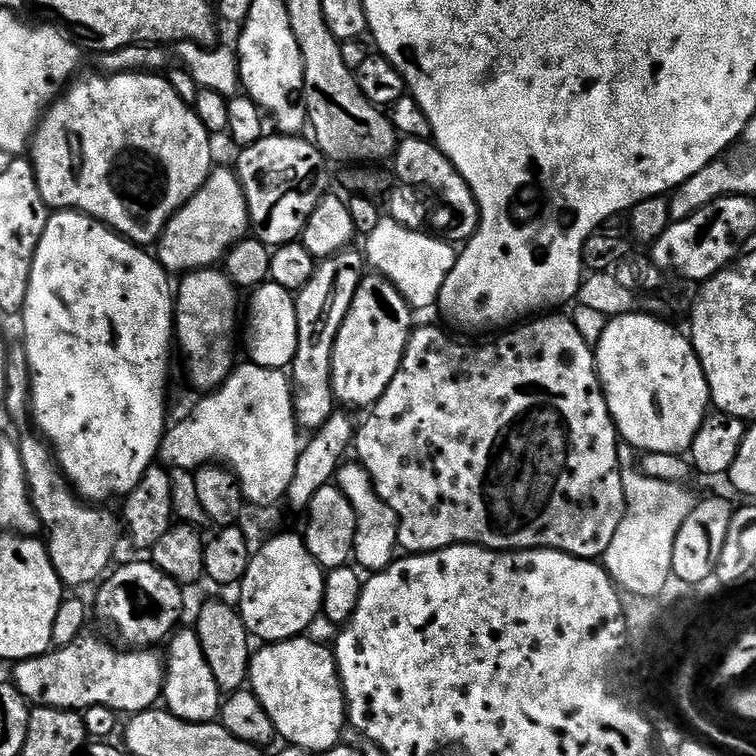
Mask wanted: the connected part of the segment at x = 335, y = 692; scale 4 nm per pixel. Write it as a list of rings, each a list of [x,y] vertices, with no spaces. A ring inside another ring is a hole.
[[[297,638],[265,643],[253,651],[248,665],[250,690],[262,702],[270,722],[274,722],[276,735],[285,745],[304,748],[309,754],[327,754],[341,743],[346,732],[346,705],[344,689],[340,687],[340,673],[336,671],[336,657],[333,649],[316,640]]]

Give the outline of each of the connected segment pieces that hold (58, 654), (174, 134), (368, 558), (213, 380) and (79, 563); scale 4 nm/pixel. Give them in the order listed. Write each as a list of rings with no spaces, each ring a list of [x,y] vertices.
[[[81,634],[74,643],[65,648],[50,650],[44,656],[35,656],[29,660],[21,660],[10,676],[11,683],[24,696],[25,700],[36,706],[50,708],[67,708],[83,710],[95,704],[104,704],[118,714],[135,714],[146,712],[149,708],[157,707],[164,690],[165,661],[156,650],[119,650],[115,652],[104,640],[96,636]]]
[[[150,72],[99,75],[89,80],[77,79],[44,113],[30,145],[38,190],[49,209],[85,212],[125,240],[137,246],[152,246],[159,241],[168,219],[208,181],[214,170],[213,137],[202,126],[195,107],[184,102],[163,75]]]
[[[359,462],[348,463],[341,463],[334,477],[334,483],[337,488],[342,490],[342,494],[346,496],[350,506],[354,506],[356,511],[358,523],[354,560],[365,573],[383,572],[385,568],[392,565],[393,560],[397,559],[400,524],[396,521],[394,510],[390,510],[390,506],[386,506],[386,502],[382,502],[382,498],[377,494],[368,471]]]
[[[215,267],[189,272],[174,292],[174,340],[184,355],[188,380],[207,394],[221,388],[228,380],[236,360],[236,319],[242,316],[241,293],[227,274]]]
[[[31,435],[19,438],[18,445],[28,479],[32,508],[46,533],[54,570],[69,589],[79,590],[95,585],[109,571],[108,563],[112,564],[114,560],[118,541],[117,517],[115,520],[110,513],[104,512],[108,510],[89,506],[81,500],[64,479],[64,473],[60,471],[49,445],[39,435]]]

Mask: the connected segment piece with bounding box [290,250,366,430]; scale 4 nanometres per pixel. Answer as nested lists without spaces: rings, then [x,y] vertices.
[[[345,250],[339,252],[337,256],[331,256],[329,260],[319,261],[316,266],[316,273],[310,278],[310,282],[306,282],[304,289],[295,297],[298,348],[290,367],[290,380],[294,385],[296,422],[301,429],[315,430],[321,428],[330,419],[334,411],[334,397],[332,395],[332,351],[334,350],[334,342],[338,338],[338,330],[350,310],[350,302],[354,302],[354,294],[358,290],[362,273],[365,271],[363,268],[366,268],[365,257],[359,251],[356,251],[357,253],[352,251]]]

